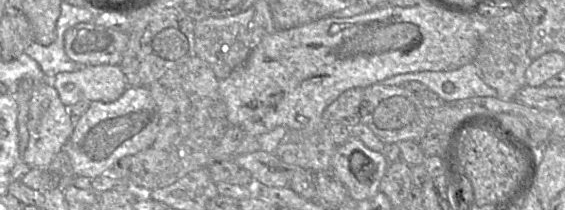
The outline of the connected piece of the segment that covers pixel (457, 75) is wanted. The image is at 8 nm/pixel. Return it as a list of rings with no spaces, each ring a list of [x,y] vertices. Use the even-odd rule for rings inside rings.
[[[474,63],[452,71],[423,71],[400,74],[382,80],[378,84],[403,86],[410,81],[422,83],[445,102],[473,97],[497,97],[496,90],[483,81],[480,70]]]

